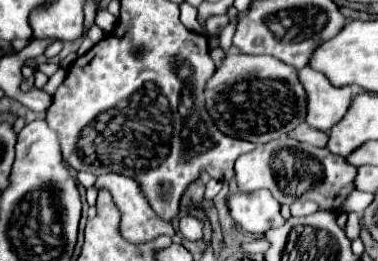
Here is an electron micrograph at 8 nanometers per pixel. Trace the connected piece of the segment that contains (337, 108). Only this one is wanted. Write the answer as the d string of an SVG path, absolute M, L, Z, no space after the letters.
M302 67L298 71L298 79L308 99L306 123L318 131L330 131L330 127L344 117L348 99L352 99L352 89L332 87L324 75L310 67Z

